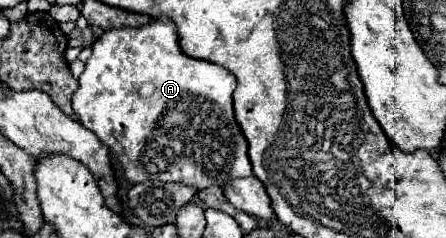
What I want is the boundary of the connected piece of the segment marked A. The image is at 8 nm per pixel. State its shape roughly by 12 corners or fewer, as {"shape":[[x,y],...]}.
{"shape":[[110,29],[72,109],[130,183],[252,175],[236,77]]}

